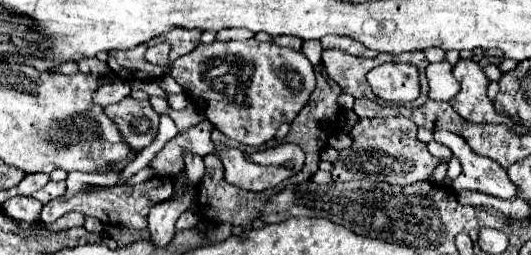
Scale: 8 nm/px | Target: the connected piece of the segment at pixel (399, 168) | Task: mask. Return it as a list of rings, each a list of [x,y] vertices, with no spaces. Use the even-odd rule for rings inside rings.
[[[364,117],[352,127],[350,137],[354,139],[352,147],[338,151],[338,157],[332,161],[332,181],[368,179],[386,181],[392,185],[414,185],[418,181],[428,181],[434,173],[436,163],[440,161],[428,153],[426,143],[418,141],[416,125],[406,117]]]

